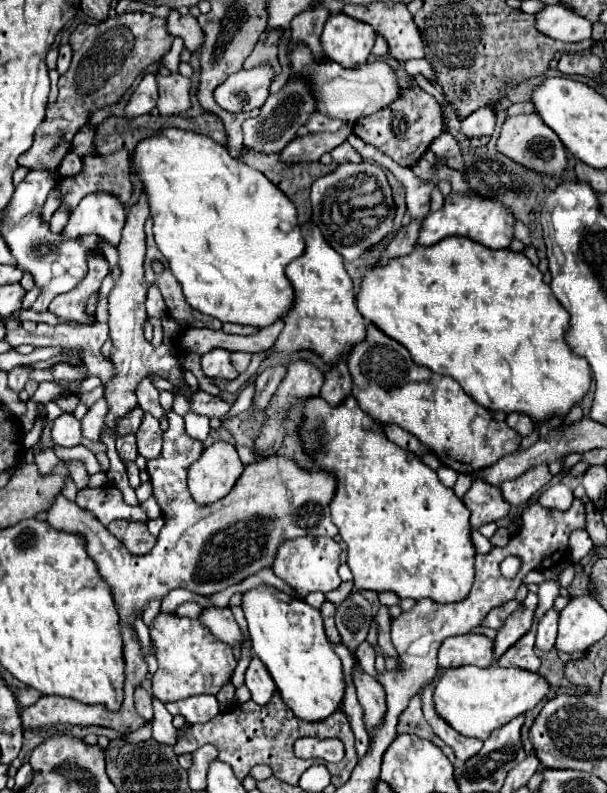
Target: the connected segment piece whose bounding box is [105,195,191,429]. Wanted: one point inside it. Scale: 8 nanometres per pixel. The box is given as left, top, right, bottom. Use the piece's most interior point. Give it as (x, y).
(133, 358)

